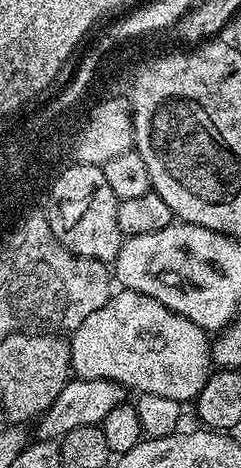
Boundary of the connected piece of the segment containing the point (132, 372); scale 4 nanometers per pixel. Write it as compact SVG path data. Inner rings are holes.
M123 289L117 290L111 296L107 303L98 308L94 313L90 313L84 318L82 323L78 325L76 330L73 330L70 335L70 350L72 352L71 370L75 372L81 379L109 379L115 383L120 383L126 389L132 387L136 393L145 395L157 395L158 397L170 397L171 399L179 399L181 401L195 400L201 389L204 387L204 382L207 381L210 374L210 339L205 328L200 327L194 321L190 321L179 310L171 311L171 306L168 303L159 303L157 299L151 299L149 295L143 295L137 291L126 291Z

